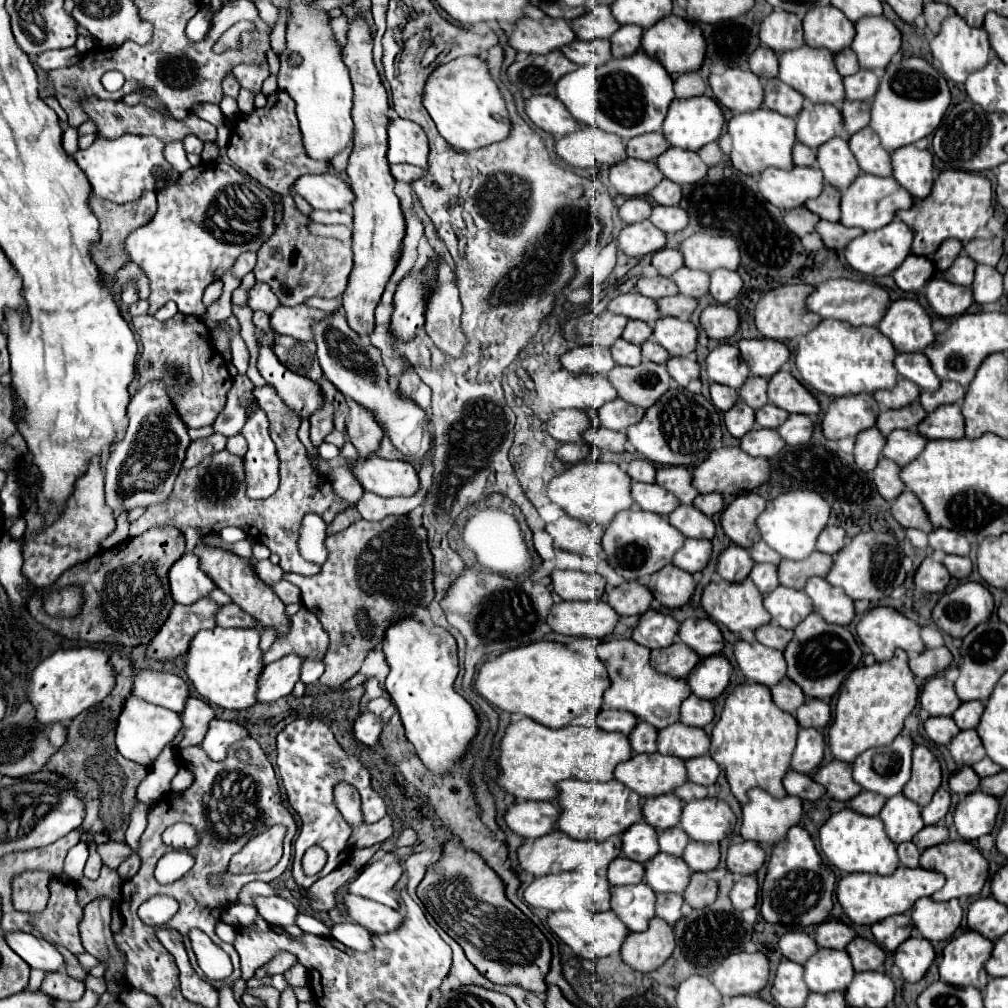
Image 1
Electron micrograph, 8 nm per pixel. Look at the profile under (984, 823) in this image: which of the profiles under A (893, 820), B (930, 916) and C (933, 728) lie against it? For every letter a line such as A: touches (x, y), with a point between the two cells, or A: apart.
A: apart
B: apart
C: apart

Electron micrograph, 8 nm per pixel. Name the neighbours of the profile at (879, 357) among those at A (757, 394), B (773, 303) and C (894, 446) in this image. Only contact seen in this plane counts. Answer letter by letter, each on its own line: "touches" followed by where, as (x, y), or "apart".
A: apart
B: touches (809, 329)
C: apart

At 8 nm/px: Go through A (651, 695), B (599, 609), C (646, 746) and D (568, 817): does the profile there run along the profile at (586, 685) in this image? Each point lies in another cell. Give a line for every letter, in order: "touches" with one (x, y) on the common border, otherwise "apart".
A: touches (604, 667)
B: touches (590, 637)
C: apart
D: apart

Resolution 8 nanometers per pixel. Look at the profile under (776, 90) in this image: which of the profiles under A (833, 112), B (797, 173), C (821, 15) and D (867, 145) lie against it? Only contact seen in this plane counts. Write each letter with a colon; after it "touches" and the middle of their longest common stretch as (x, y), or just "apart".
A: touches (801, 109)
B: apart
C: apart
D: apart

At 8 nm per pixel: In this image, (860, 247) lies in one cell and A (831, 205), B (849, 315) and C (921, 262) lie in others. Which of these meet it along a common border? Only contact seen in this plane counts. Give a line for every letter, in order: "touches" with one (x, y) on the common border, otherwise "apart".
A: apart
B: touches (867, 276)
C: touches (900, 264)

